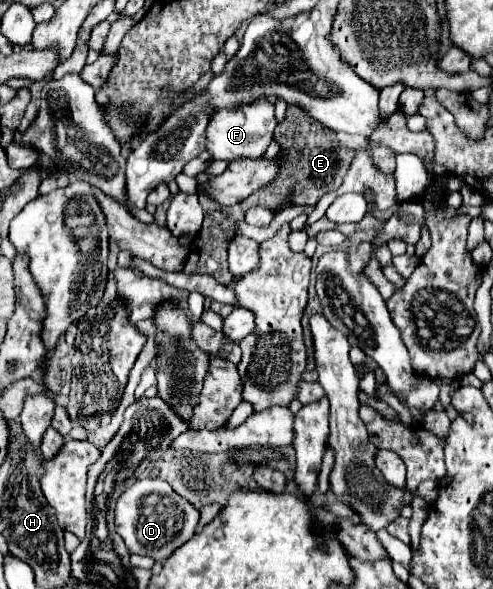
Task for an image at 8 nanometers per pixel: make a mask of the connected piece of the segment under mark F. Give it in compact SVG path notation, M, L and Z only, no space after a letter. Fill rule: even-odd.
M266 97L244 102L236 108L214 110L206 126L206 152L210 152L214 160L224 160L228 164L238 158L260 158L272 142L272 132L278 124L274 110L274 104Z

